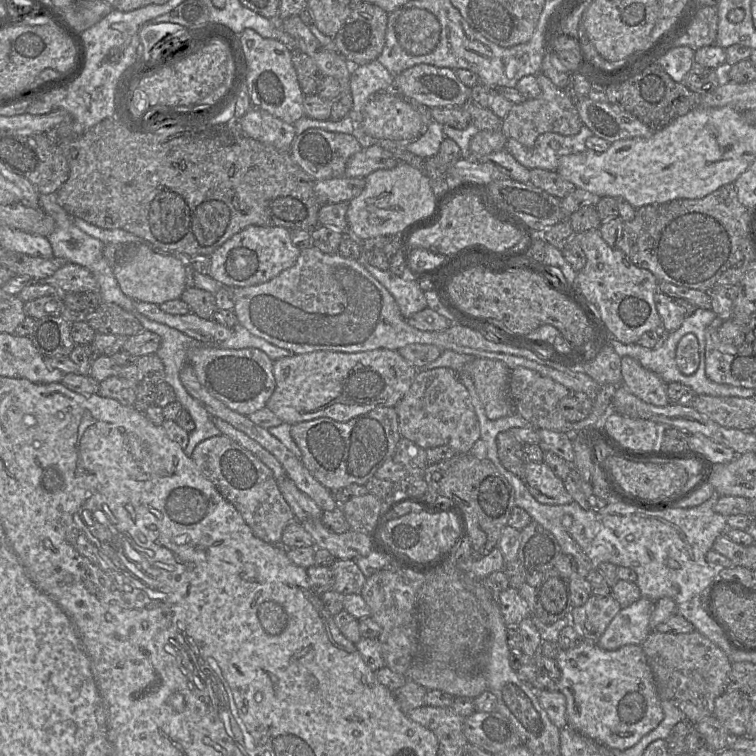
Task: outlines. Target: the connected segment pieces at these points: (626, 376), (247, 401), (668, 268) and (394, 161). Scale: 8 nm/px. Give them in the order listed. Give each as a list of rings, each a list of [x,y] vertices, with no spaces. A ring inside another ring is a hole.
[[[621,357],[622,384],[641,400],[656,406],[670,403],[667,383],[655,372],[643,367],[638,360]]]
[[[200,345],[190,350],[189,364],[200,384],[227,407],[248,416],[264,407],[276,381],[273,362],[258,348],[222,349],[217,345]]]
[[[734,183],[724,185],[701,199],[674,199],[665,203],[645,205],[636,209],[636,214],[633,220],[624,222],[624,231],[620,242],[620,250],[627,255],[634,265],[639,268],[649,270],[657,278],[658,282],[669,282],[691,289],[710,291],[717,284],[720,276],[726,270],[736,265],[736,253],[739,247],[746,240],[749,242],[750,213],[751,208],[748,209],[739,201],[737,189]]]
[[[379,145],[363,147],[361,151],[352,155],[347,163],[344,176],[349,178],[366,177],[380,169],[392,169],[403,163],[390,151]]]

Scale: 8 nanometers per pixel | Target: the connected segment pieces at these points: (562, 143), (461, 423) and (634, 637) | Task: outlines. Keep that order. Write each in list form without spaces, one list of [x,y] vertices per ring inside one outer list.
[[[584,124],[576,135],[564,136],[546,132],[537,137],[532,150],[537,148],[538,161],[541,161],[541,157],[544,156],[546,163],[542,164],[542,167],[549,171],[556,171],[559,158],[585,151],[586,139],[592,135],[594,135],[592,131]]]
[[[451,368],[418,372],[410,389],[394,408],[401,436],[424,449],[449,446],[458,454],[468,454],[480,439],[480,425],[470,394]]]
[[[641,597],[635,603],[622,608],[612,619],[597,645],[604,650],[616,650],[624,645],[641,645],[650,629],[650,616],[654,602]]]

